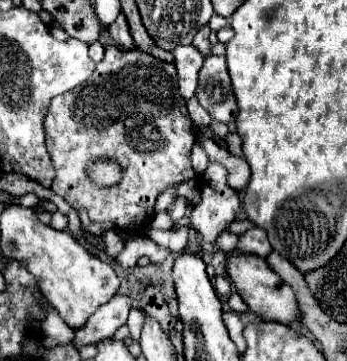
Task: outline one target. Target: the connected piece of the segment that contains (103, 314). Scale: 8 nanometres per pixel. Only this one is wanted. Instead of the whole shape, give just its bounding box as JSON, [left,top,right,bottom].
[74,293,132,345]

